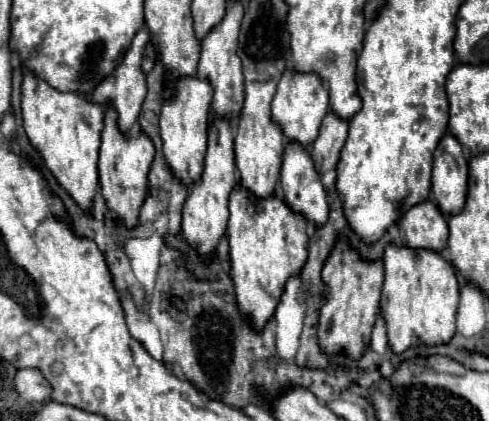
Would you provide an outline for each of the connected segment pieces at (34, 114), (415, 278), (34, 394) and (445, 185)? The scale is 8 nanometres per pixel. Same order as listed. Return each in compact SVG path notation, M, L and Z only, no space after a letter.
M24 72L22 80L22 114L26 134L42 154L46 168L56 176L64 190L82 208L92 208L94 190L98 184L98 148L104 110L90 104L88 96L74 96L74 92L58 92L46 80L38 80L34 72Z
M390 242L384 250L384 286L382 286L382 312L388 328L388 342L394 352L404 352L410 346L420 342L432 346L448 342L456 332L456 308L458 308L458 272L456 268L440 254L428 248L406 248Z
M22 368L14 374L12 388L18 392L18 396L26 402L48 402L50 400L50 384L46 378L32 368Z
M444 134L434 150L432 166L432 198L446 214L458 214L466 202L468 160L464 158L462 144L452 134Z

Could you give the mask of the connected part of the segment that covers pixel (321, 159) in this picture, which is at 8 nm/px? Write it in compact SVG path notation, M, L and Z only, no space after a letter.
M328 110L318 132L318 140L314 140L310 150L316 170L320 174L324 174L326 170L338 164L338 156L342 152L342 144L346 142L346 136L348 136L348 120L340 118L334 110Z

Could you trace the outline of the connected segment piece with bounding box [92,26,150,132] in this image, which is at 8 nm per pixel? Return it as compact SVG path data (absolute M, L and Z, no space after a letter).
M144 26L136 32L136 36L132 40L132 46L128 48L122 64L114 70L114 76L108 76L106 80L102 80L102 84L98 84L98 88L92 96L92 100L98 102L100 106L106 106L108 102L112 102L114 110L118 112L118 126L120 126L122 132L128 132L132 128L132 124L138 118L144 96L146 96L146 76L142 72L142 54L144 54L144 48L146 48L148 42L150 42L150 32L146 32L146 26Z

